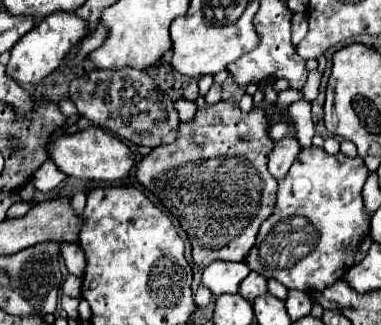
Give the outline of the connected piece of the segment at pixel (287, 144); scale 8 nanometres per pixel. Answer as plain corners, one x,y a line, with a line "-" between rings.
286,137
282,141
276,141
276,147
274,147
274,153
270,153
270,159
268,159
268,171
270,175
280,181
286,177
288,169
292,167
292,163
296,161
300,153
300,145
296,141
296,137

